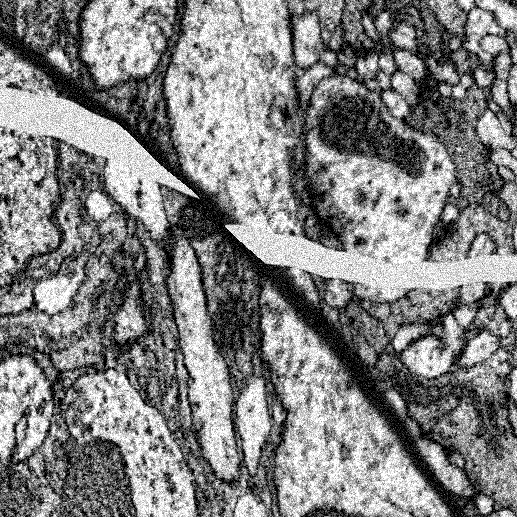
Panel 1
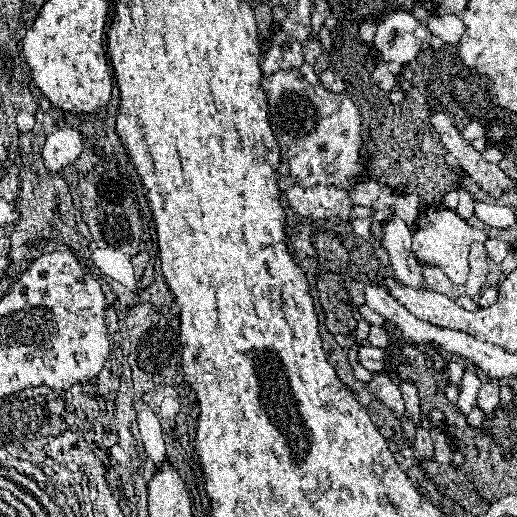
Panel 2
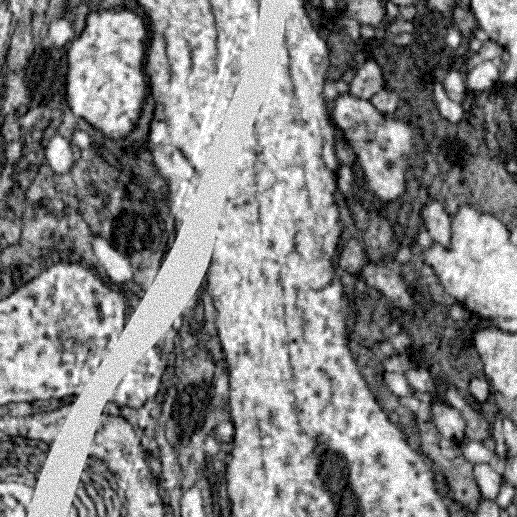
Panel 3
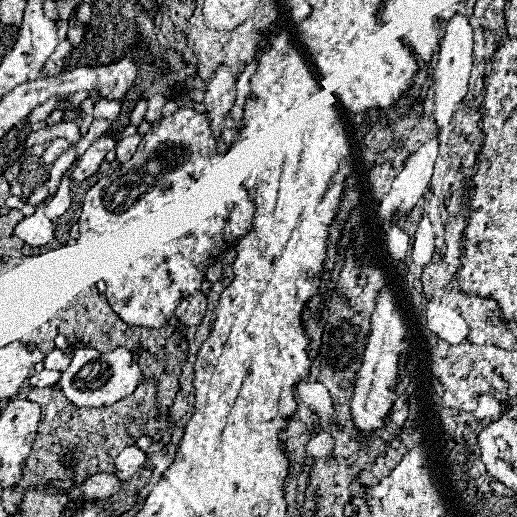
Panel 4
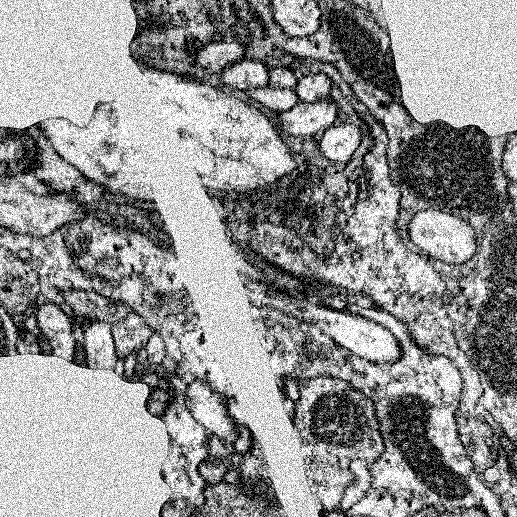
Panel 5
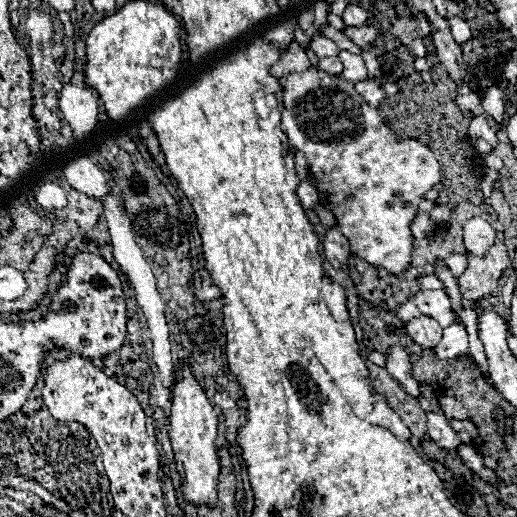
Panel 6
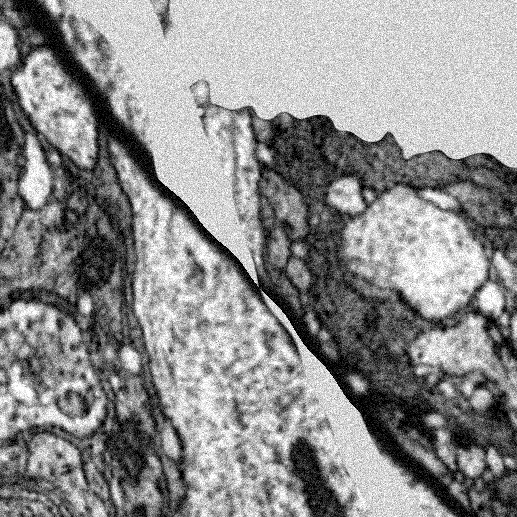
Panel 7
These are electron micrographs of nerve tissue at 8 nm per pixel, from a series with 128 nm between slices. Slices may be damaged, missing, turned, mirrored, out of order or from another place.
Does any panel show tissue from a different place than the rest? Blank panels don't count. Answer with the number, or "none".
5

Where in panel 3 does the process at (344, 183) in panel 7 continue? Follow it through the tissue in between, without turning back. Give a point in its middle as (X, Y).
(437, 221)

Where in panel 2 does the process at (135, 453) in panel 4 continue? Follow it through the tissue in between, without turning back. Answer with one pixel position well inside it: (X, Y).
(424, 449)

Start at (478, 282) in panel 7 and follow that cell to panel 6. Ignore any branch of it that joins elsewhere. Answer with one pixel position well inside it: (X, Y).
(479, 237)

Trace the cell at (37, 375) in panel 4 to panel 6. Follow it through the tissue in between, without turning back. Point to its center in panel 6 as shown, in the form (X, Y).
(455, 342)

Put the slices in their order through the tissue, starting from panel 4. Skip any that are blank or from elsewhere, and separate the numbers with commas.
4, 1, 6, 2, 3, 7

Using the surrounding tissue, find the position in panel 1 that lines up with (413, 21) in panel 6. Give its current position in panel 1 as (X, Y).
(438, 24)

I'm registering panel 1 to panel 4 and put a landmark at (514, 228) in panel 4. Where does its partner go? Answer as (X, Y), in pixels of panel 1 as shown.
(15, 186)

